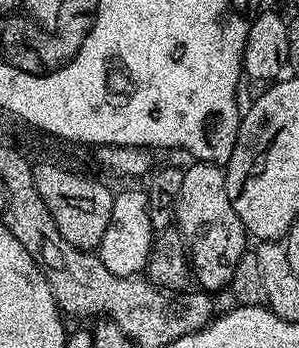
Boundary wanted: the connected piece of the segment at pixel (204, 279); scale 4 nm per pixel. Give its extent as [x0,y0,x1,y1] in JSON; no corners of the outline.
[176,161,248,292]

